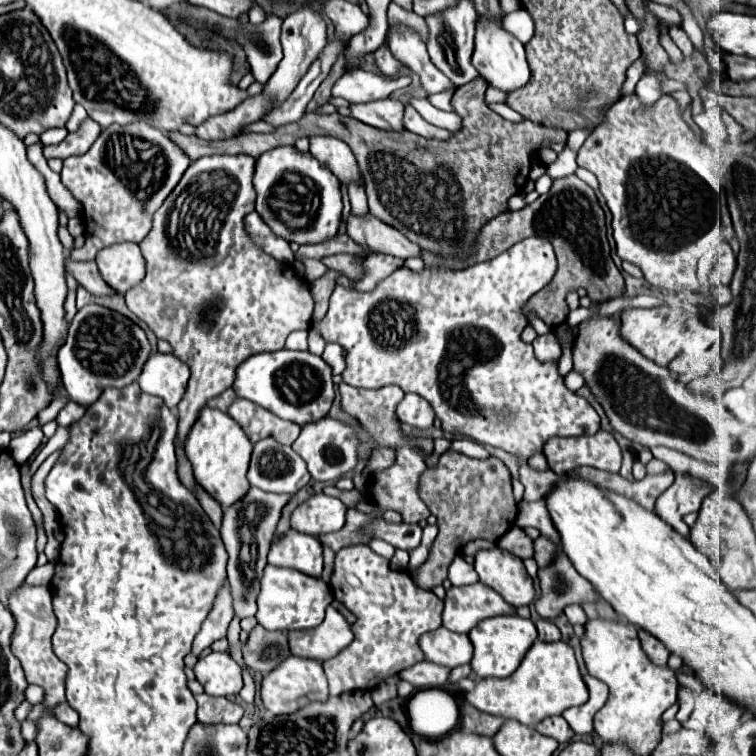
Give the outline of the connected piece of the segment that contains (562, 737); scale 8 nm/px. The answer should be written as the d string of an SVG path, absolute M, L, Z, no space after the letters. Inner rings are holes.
M550 716L550 718L542 720L540 724L536 724L536 730L558 742L570 742L574 738L574 730L570 730L570 726L566 724L566 720L562 716Z

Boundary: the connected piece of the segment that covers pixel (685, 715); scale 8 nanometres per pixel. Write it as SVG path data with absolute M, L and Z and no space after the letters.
M680 686L680 688L678 688L678 706L680 706L680 710L678 710L678 720L684 722L684 720L690 718L692 710L694 710L694 702L696 702L696 694L694 694L690 688Z

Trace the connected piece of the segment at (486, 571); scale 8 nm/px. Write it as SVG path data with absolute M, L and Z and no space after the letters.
M502 548L482 550L476 554L474 568L480 576L480 582L496 590L514 608L534 604L534 580L530 574L526 574L526 568L518 556Z

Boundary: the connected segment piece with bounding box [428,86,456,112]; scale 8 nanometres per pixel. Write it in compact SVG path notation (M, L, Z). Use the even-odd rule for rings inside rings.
M453 86L451 89L441 92L439 94L430 95L428 98L430 100L430 103L433 106L436 106L436 108L440 110L444 110L446 112L453 112L453 108L451 106L451 99L455 92L456 87Z

